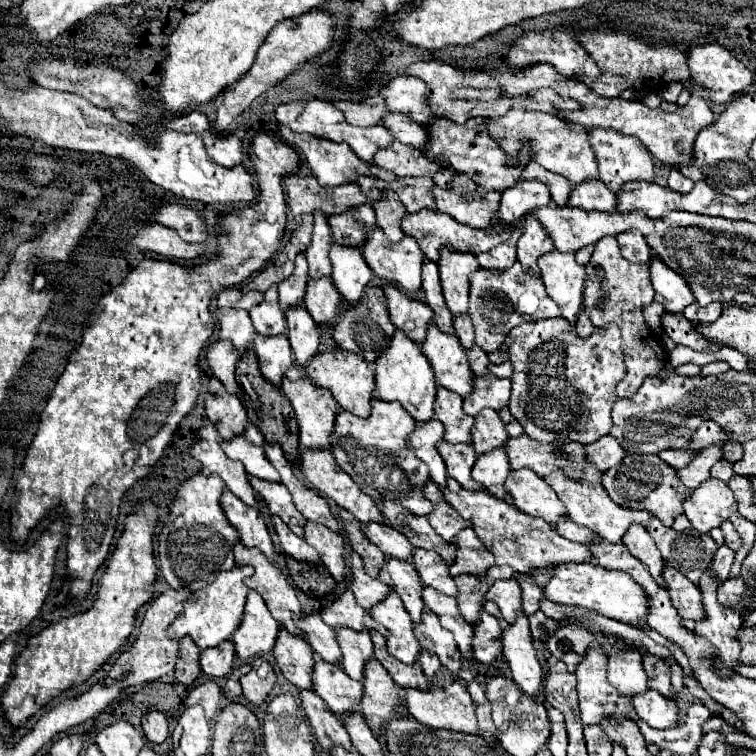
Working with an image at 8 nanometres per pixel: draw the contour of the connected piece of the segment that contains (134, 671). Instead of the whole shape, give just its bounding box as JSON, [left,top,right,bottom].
[106,586,190,688]

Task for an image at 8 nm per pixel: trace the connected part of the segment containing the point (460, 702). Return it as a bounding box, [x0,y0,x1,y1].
[402,666,478,734]

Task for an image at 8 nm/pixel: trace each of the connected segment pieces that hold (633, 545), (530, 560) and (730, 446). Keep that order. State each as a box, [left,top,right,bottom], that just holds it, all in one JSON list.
[[622,524,664,582],[442,478,594,574],[722,442,742,462]]

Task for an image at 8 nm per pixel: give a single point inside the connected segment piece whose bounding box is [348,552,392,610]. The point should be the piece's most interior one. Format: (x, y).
(368, 592)

